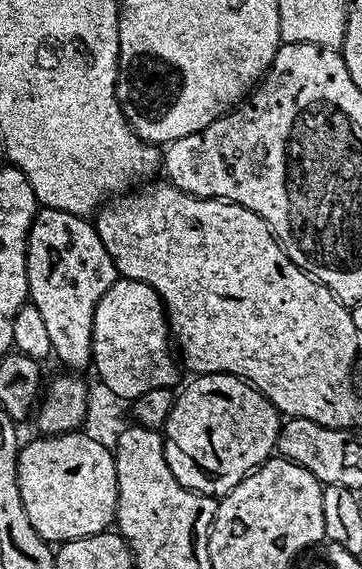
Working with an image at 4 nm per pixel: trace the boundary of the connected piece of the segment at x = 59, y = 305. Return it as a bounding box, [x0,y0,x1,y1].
[27,207,117,370]

